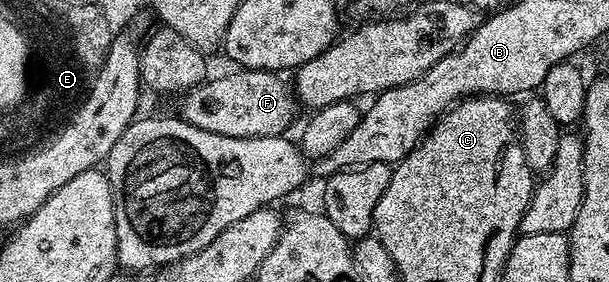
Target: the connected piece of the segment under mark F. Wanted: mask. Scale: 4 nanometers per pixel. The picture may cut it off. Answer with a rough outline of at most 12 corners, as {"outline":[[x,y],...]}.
{"outline":[[235,68],[182,95],[183,121],[234,138],[286,135],[294,85]]}

